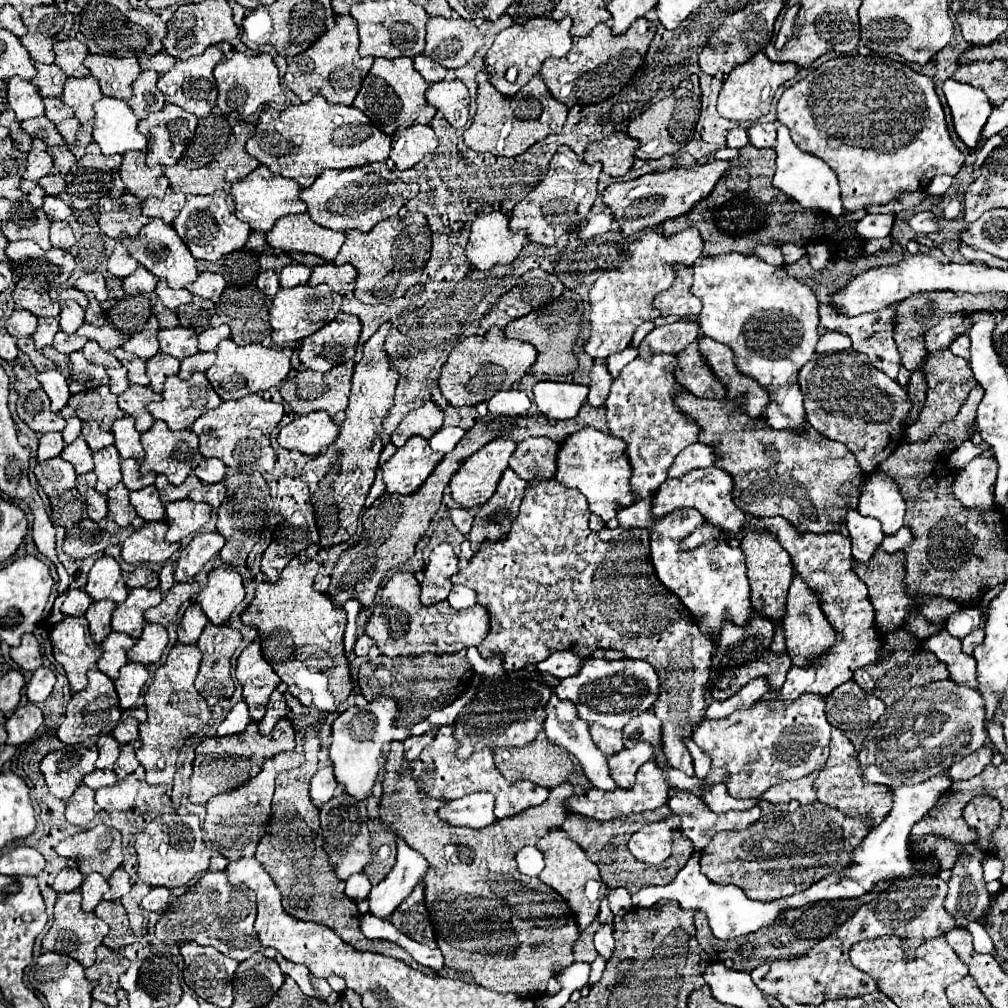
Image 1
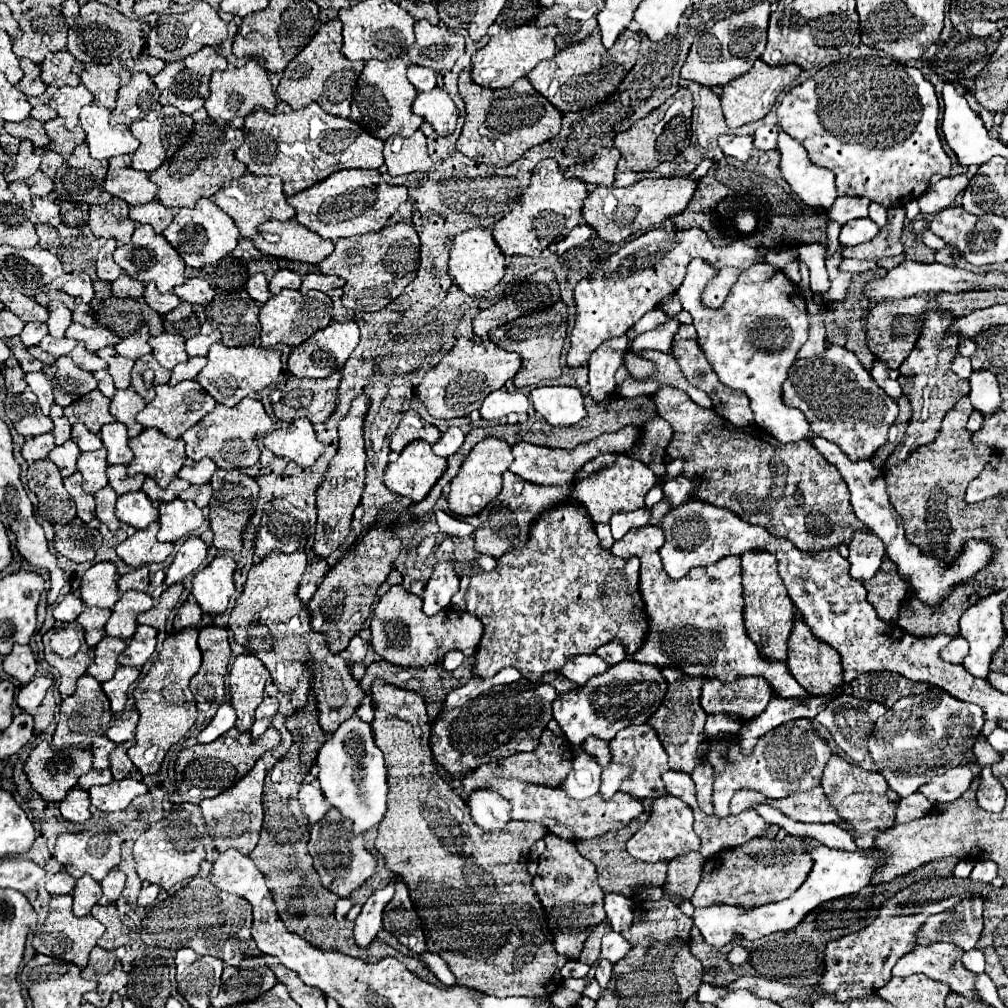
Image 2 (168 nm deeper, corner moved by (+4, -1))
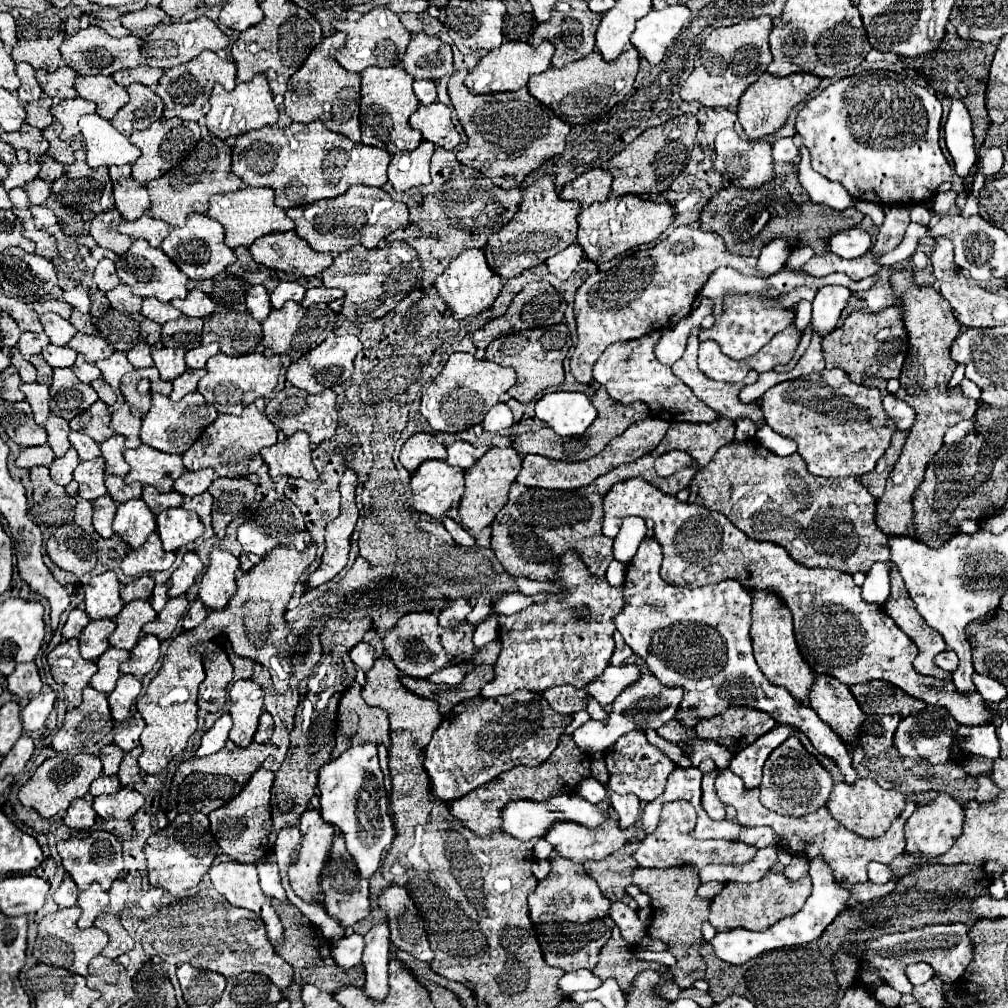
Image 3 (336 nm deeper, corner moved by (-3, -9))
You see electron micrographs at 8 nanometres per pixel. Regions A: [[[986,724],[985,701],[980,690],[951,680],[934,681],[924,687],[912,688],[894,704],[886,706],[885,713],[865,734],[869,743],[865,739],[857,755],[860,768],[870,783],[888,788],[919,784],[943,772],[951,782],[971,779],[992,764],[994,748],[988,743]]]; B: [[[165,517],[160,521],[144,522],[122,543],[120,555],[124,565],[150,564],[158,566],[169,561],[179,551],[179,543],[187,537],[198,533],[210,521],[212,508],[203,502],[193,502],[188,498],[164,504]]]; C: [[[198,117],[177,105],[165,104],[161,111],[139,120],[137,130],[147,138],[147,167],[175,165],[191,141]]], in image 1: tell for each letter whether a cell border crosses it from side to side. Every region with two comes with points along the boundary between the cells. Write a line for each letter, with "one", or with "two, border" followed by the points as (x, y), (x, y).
A: two, border (987, 743), (979, 746), (945, 771)
B: two, border (164, 517), (167, 524), (164, 537), (169, 542), (179, 542)
C: one

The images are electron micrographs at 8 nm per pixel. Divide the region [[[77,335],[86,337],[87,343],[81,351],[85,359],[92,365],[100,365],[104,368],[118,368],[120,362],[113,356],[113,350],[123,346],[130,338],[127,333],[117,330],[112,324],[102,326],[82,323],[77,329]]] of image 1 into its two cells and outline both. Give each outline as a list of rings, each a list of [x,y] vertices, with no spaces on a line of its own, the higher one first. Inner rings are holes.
[[[86,322],[82,323],[81,327],[77,329],[77,335],[95,341],[101,349],[109,352],[122,347],[123,343],[130,338],[130,335],[118,331],[112,324],[95,326]]]
[[[87,340],[83,349],[83,356],[92,365],[100,365],[104,368],[118,368],[120,362],[113,356],[113,352],[105,351],[95,341]]]

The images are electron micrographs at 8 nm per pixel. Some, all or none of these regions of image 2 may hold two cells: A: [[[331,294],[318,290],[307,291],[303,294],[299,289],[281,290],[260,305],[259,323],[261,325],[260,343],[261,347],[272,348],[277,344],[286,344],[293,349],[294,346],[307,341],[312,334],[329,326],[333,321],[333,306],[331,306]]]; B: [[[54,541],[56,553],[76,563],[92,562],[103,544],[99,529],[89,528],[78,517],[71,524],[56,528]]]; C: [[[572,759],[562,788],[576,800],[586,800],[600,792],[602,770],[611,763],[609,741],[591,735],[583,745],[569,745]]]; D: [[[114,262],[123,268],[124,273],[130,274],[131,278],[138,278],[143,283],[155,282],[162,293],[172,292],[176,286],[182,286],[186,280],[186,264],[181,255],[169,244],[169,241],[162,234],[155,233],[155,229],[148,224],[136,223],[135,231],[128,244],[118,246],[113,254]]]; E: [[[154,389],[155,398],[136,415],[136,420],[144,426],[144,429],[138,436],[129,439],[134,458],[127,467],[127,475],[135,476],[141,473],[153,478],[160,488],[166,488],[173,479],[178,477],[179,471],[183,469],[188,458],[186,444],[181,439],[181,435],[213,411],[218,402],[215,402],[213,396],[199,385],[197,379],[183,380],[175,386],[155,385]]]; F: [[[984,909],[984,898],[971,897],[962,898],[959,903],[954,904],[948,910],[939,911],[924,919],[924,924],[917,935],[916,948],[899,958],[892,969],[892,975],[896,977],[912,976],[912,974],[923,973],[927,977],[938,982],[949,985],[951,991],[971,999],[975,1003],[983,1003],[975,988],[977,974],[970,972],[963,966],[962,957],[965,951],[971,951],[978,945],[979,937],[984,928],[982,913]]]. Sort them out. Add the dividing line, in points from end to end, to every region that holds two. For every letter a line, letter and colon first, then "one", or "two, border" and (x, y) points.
A: one
B: one
C: two, border (583, 745), (582, 747), (603, 769)
D: one
E: two, border (144, 428), (155, 427), (168, 437), (180, 437)
F: two, border (916, 945), (934, 944), (937, 941), (950, 941), (964, 951)

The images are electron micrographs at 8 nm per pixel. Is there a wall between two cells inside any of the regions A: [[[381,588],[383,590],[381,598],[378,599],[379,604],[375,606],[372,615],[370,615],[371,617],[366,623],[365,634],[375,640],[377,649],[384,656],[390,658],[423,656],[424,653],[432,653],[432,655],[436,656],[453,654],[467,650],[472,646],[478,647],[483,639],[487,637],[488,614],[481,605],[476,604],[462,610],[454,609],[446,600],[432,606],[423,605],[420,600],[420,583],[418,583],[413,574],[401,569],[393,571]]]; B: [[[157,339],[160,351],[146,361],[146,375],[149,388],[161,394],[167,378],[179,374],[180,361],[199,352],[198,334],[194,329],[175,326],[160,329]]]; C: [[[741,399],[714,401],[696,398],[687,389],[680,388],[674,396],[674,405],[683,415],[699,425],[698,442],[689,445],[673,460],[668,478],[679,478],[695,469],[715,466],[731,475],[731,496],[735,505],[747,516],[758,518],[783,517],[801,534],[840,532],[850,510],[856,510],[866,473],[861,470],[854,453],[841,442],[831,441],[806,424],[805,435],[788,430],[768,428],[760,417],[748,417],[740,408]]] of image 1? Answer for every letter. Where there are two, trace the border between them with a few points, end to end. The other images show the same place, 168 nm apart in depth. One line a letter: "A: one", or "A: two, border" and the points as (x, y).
A: one
B: two, border (160, 351), (170, 354), (179, 362)
C: two, border (697, 442), (708, 444), (712, 448), (714, 465)

